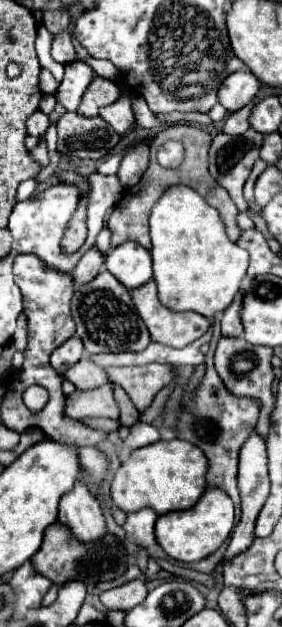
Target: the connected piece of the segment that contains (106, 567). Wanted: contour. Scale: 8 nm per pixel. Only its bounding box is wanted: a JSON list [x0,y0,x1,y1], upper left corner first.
[30,522,128,584]

